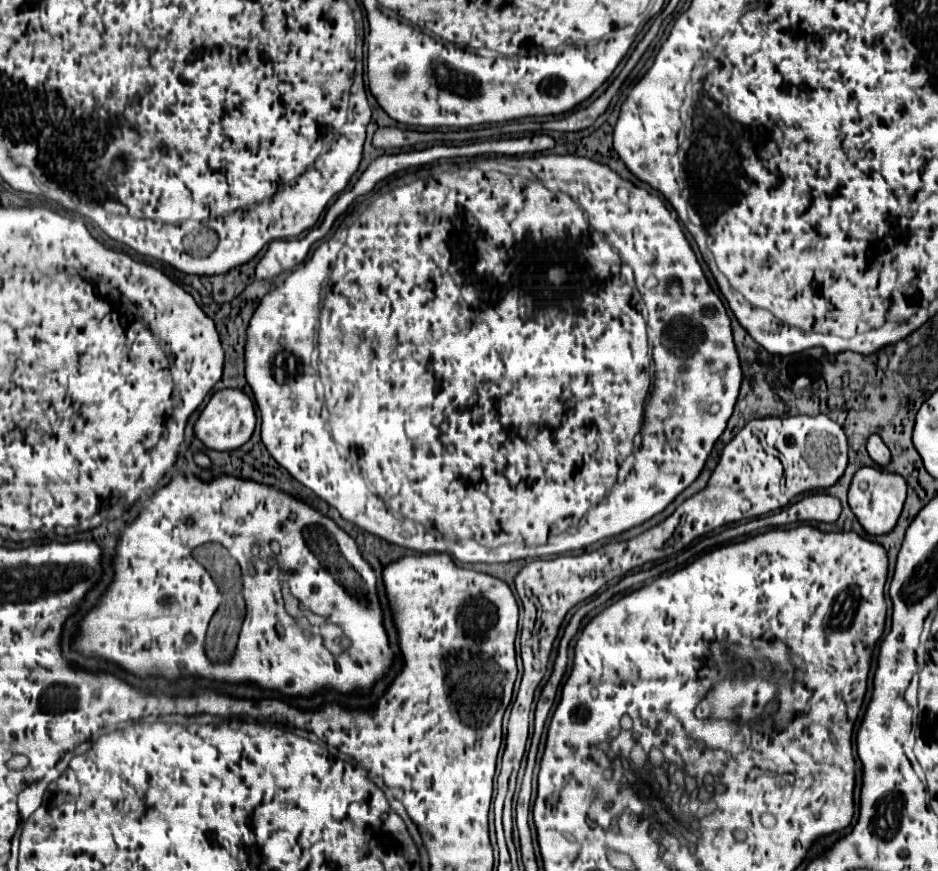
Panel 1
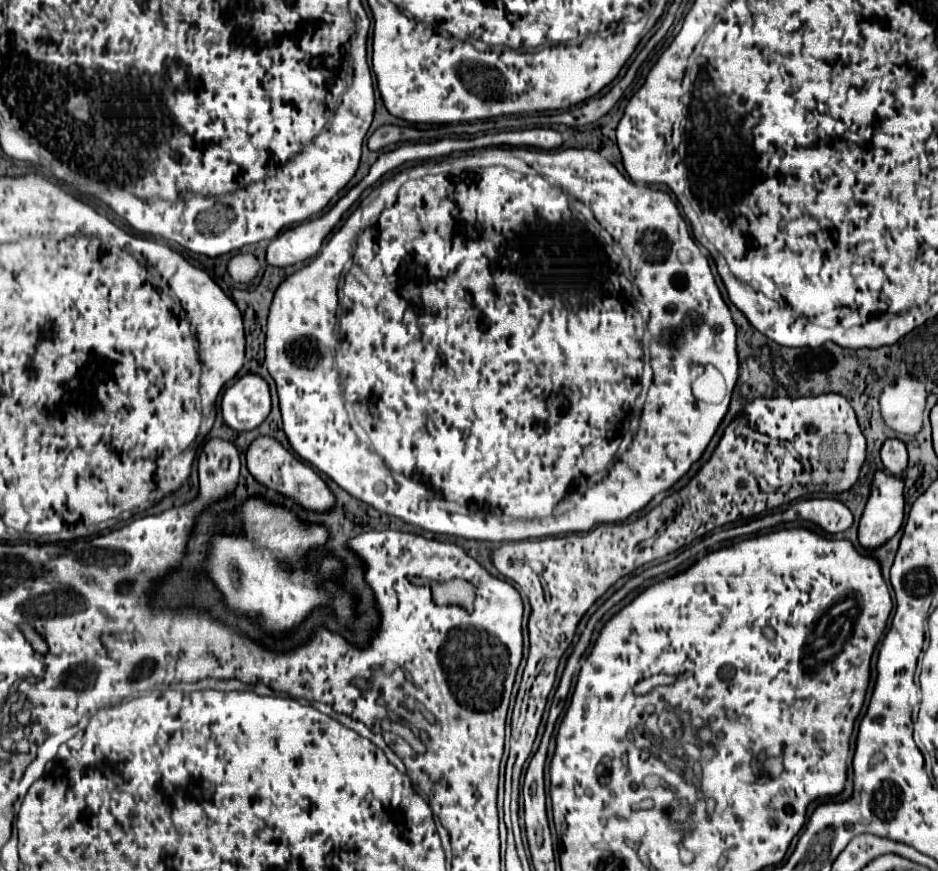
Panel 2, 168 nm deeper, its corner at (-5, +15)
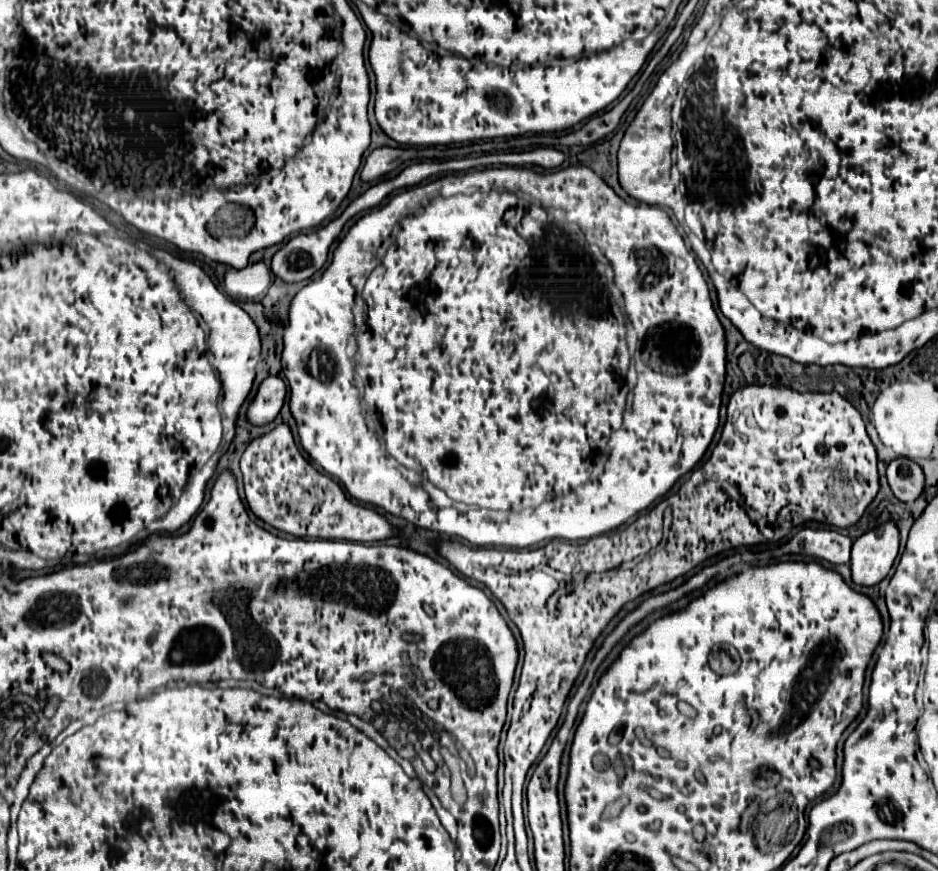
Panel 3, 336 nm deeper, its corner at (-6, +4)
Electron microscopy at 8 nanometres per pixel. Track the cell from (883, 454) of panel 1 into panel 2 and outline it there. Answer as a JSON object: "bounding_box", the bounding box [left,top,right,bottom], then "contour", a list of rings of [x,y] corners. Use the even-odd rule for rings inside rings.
{"bounding_box":[881,439,907,475],"contour":[[[887,439],[881,447],[881,461],[893,475],[901,475],[907,467],[907,449],[899,439]]]}

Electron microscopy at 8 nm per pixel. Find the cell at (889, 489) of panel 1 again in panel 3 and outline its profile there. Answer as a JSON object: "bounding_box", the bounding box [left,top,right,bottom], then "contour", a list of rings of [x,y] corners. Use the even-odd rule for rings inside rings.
{"bounding_box":[852,522,900,586],"contour":[[[894,522],[862,534],[852,546],[852,582],[860,586],[880,584],[896,560],[898,540],[900,536]]]}

